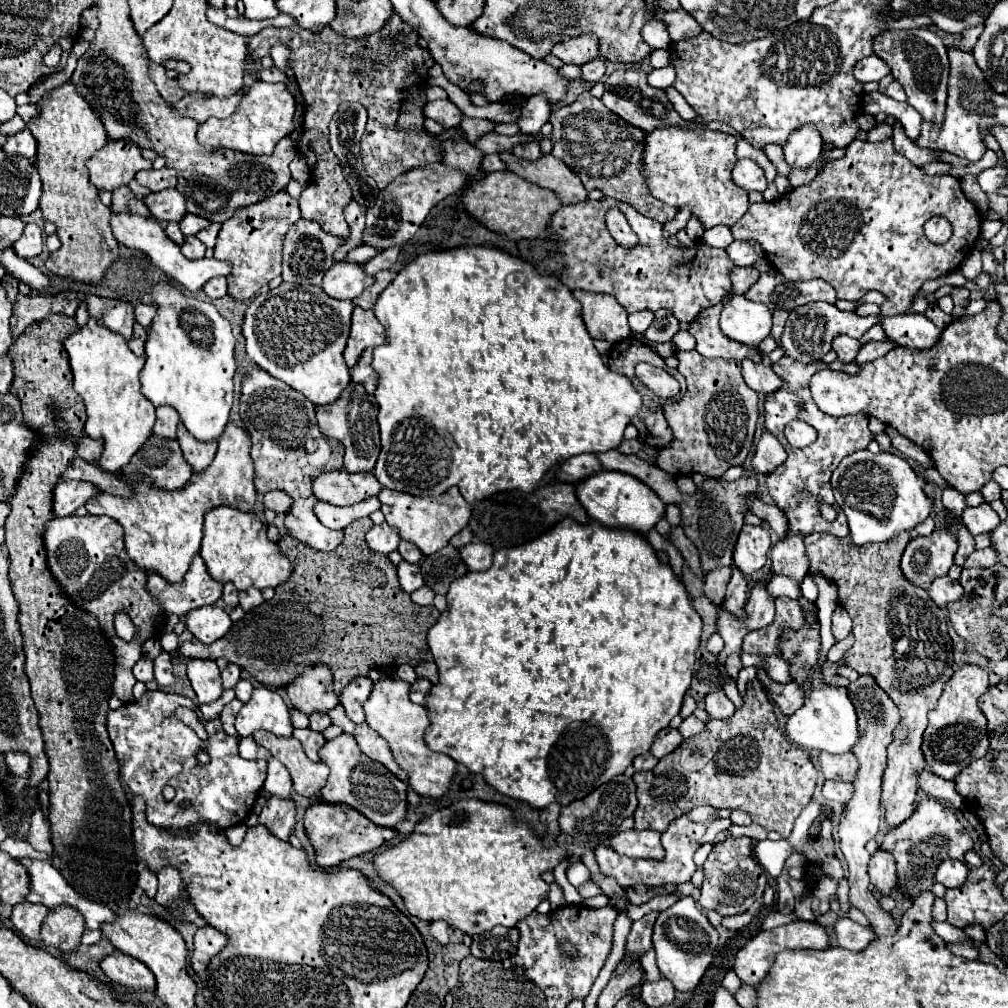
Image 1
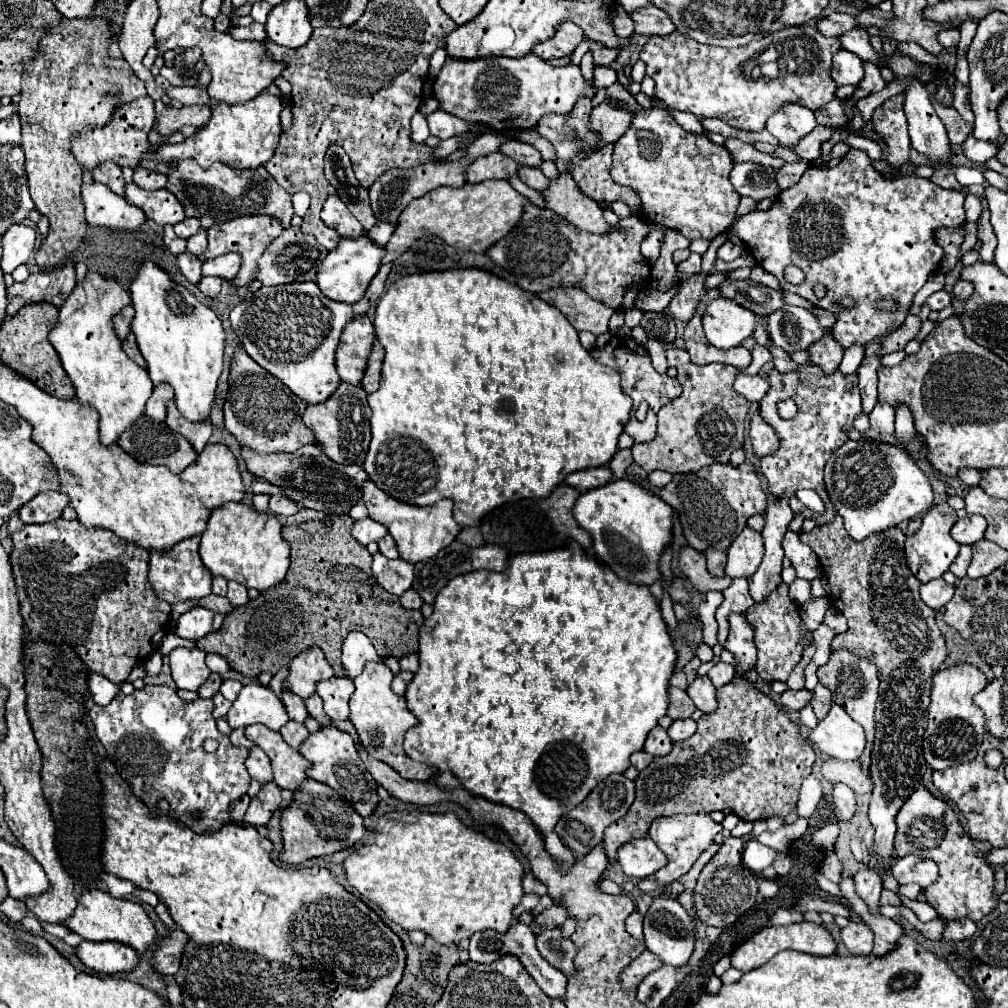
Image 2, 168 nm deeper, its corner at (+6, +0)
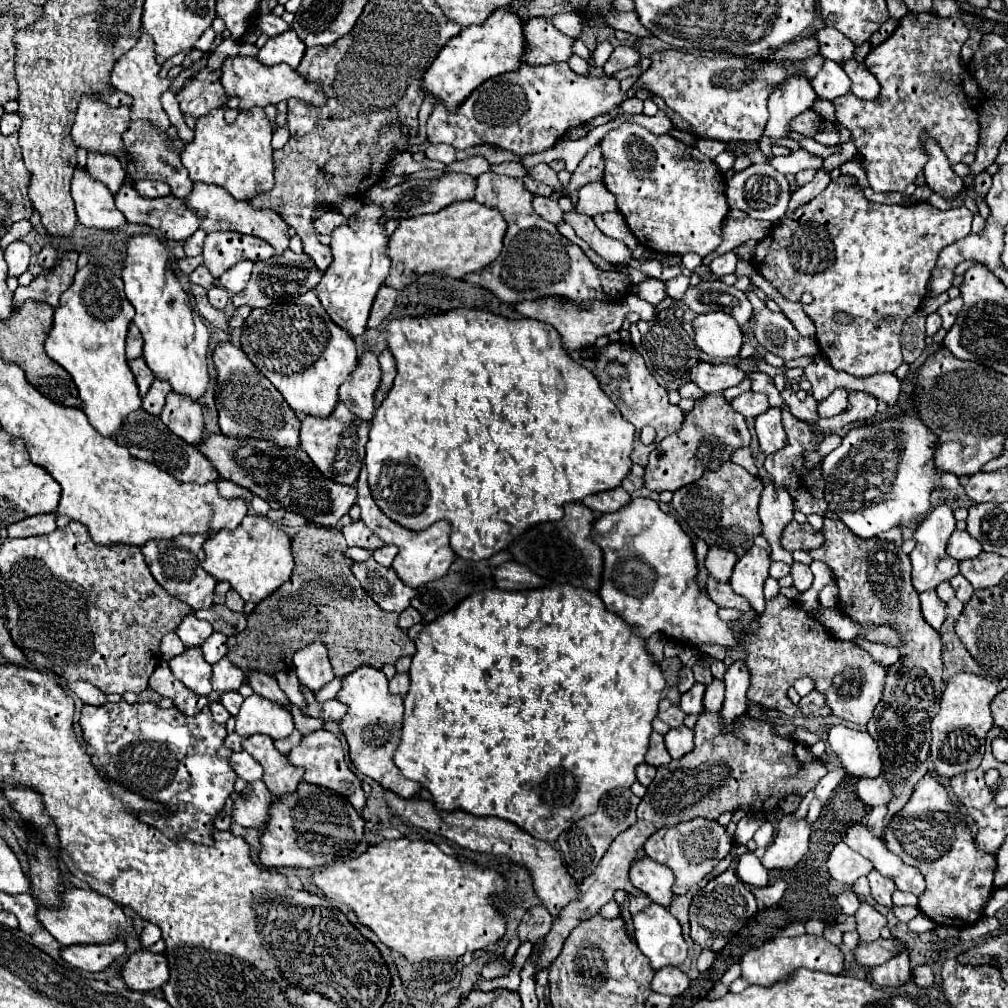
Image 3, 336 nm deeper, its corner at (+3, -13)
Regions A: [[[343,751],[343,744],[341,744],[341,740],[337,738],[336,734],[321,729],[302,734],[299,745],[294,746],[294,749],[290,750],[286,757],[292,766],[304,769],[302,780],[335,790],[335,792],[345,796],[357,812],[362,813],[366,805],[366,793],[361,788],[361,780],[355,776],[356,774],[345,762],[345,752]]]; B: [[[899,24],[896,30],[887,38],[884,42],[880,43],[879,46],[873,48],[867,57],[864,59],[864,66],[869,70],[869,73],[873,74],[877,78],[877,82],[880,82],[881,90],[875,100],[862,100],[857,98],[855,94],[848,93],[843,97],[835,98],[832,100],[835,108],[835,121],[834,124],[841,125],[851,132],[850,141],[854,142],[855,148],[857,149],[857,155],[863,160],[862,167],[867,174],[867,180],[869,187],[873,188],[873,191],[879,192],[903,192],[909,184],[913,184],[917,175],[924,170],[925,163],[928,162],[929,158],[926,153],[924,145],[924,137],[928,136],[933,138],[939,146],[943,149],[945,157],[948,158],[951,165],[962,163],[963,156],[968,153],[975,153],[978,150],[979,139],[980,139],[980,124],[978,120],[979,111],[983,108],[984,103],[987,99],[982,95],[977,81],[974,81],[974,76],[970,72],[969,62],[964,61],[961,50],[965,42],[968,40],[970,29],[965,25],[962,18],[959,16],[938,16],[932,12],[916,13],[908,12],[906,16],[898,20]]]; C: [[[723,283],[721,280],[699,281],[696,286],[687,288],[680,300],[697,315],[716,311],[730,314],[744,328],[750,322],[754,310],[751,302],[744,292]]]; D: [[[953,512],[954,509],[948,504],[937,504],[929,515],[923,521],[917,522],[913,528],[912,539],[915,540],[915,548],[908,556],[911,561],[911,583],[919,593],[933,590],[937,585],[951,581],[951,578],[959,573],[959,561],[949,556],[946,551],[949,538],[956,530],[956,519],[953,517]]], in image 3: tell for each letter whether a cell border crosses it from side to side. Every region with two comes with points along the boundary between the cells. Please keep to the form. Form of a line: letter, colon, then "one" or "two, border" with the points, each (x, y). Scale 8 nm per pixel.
A: one
B: one
C: one
D: one

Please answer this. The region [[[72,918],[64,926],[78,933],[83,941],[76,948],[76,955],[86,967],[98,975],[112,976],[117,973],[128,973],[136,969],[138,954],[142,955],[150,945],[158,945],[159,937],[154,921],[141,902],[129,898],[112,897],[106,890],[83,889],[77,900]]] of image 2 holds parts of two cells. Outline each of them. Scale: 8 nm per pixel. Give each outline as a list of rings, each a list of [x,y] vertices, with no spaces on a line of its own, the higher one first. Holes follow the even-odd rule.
[[[83,889],[80,898],[77,900],[76,910],[72,918],[64,922],[64,926],[78,933],[82,940],[88,940],[93,943],[101,941],[114,941],[128,945],[135,949],[137,954],[142,955],[150,945],[158,945],[159,937],[154,921],[144,908],[141,902],[134,902],[129,898],[112,897],[106,890]]]
[[[83,940],[76,948],[76,955],[86,967],[89,967],[98,975],[112,976],[117,973],[128,973],[132,969],[136,969],[138,965],[138,954],[135,949],[131,949],[128,945],[117,943],[114,941],[101,941],[93,943],[88,940]]]

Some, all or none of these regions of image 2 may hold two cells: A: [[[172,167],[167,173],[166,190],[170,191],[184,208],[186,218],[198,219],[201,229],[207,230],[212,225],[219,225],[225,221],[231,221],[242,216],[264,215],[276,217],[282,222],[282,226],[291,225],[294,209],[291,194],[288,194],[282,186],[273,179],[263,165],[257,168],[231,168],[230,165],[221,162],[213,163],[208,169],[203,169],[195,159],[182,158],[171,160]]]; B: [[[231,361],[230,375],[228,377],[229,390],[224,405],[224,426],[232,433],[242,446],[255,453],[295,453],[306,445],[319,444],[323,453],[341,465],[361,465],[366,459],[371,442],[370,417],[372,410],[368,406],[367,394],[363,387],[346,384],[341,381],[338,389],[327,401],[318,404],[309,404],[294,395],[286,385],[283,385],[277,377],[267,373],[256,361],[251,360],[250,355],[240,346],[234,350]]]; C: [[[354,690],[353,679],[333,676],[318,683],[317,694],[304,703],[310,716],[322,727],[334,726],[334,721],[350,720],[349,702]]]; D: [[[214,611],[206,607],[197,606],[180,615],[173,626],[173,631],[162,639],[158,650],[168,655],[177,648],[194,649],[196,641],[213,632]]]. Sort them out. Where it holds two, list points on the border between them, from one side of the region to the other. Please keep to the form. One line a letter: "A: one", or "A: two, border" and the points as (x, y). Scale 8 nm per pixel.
A: one
B: two, border (309, 404), (302, 413), (301, 420), (313, 433), (317, 443)
C: two, border (317, 693), (321, 699), (323, 710), (334, 720)
D: two, border (173, 629), (183, 638), (191, 638), (195, 641)

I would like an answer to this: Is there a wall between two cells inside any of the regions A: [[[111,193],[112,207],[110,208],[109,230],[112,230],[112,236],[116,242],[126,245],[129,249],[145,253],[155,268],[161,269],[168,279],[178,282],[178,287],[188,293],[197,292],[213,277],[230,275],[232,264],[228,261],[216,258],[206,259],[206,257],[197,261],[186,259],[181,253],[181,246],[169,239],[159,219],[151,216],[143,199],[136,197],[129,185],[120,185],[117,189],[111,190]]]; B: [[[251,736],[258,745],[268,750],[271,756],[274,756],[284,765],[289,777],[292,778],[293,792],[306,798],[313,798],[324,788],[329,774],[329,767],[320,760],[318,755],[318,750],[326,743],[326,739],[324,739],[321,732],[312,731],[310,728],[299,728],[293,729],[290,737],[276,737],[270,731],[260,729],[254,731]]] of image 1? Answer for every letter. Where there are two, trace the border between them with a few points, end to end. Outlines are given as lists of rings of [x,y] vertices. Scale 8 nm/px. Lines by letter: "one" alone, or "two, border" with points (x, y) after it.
A: two, border (111, 207), (116, 211), (135, 212), (144, 216), (151, 216)
B: two, border (292, 736), (301, 744), (305, 754), (311, 760), (319, 760)

